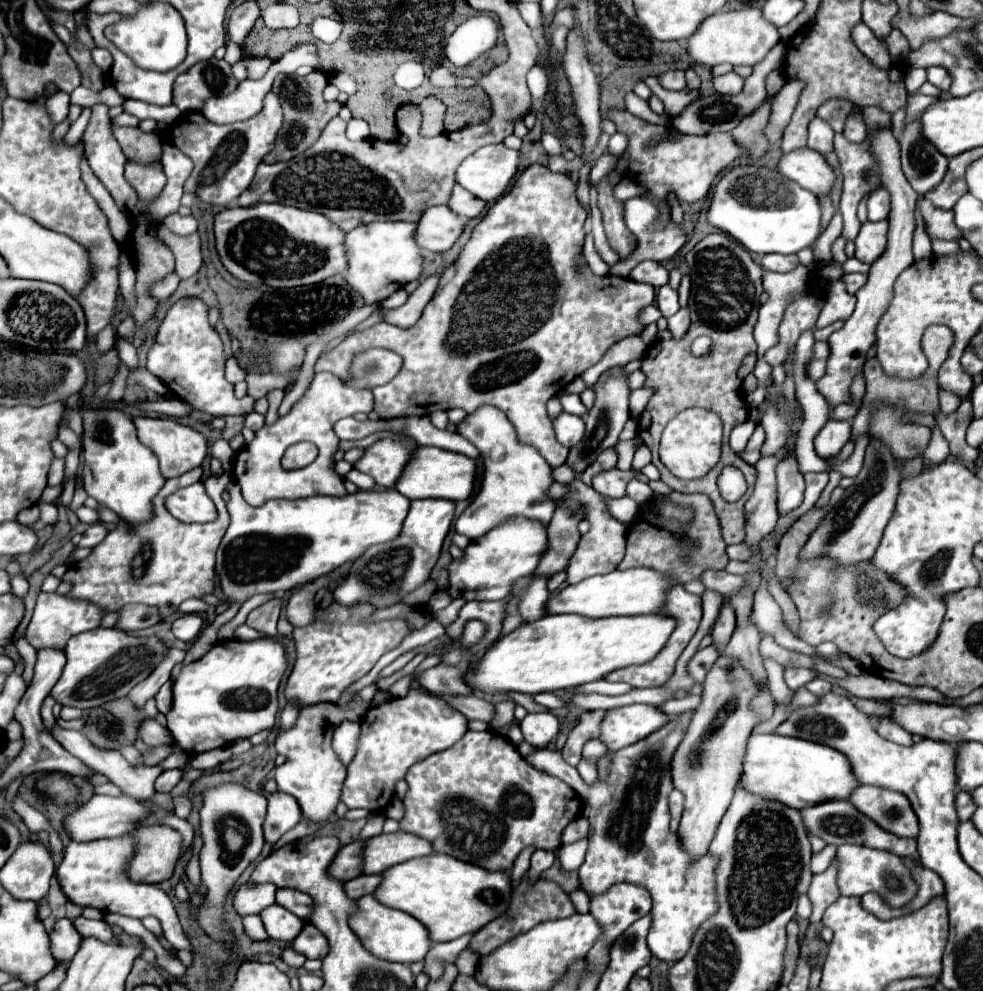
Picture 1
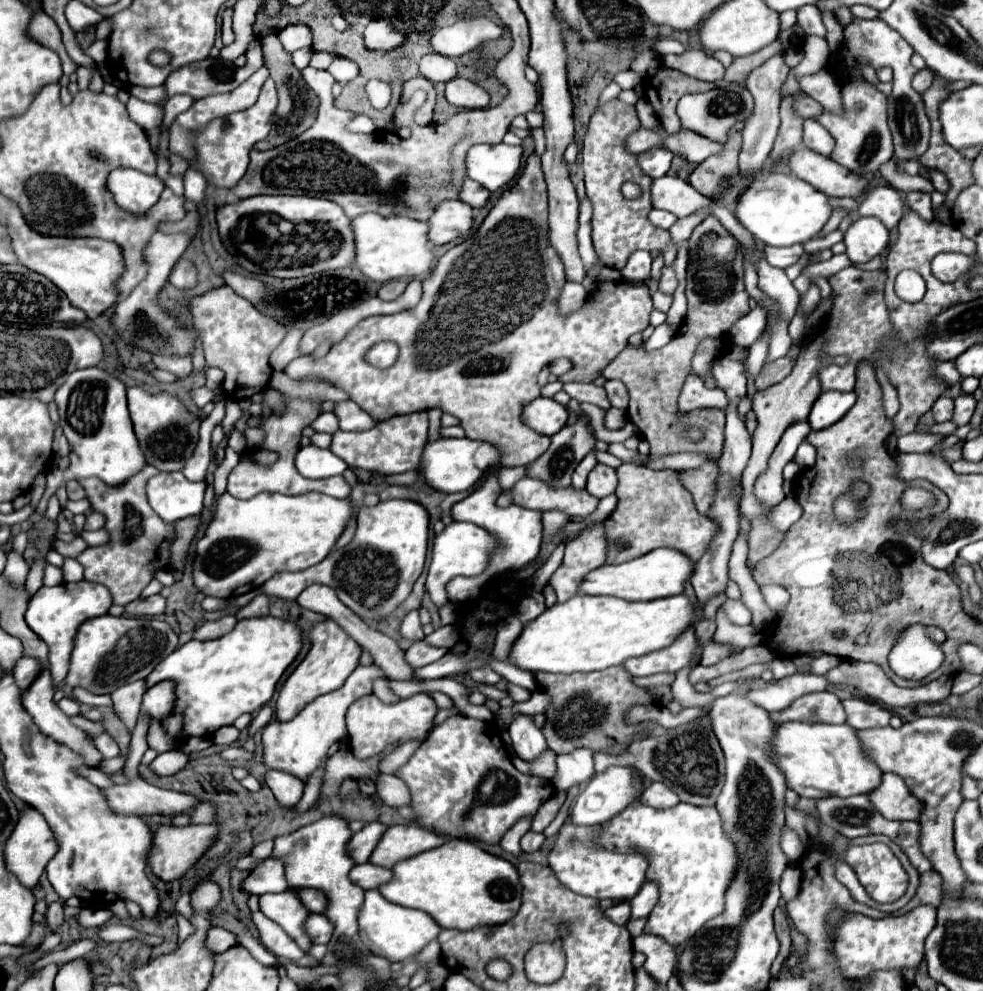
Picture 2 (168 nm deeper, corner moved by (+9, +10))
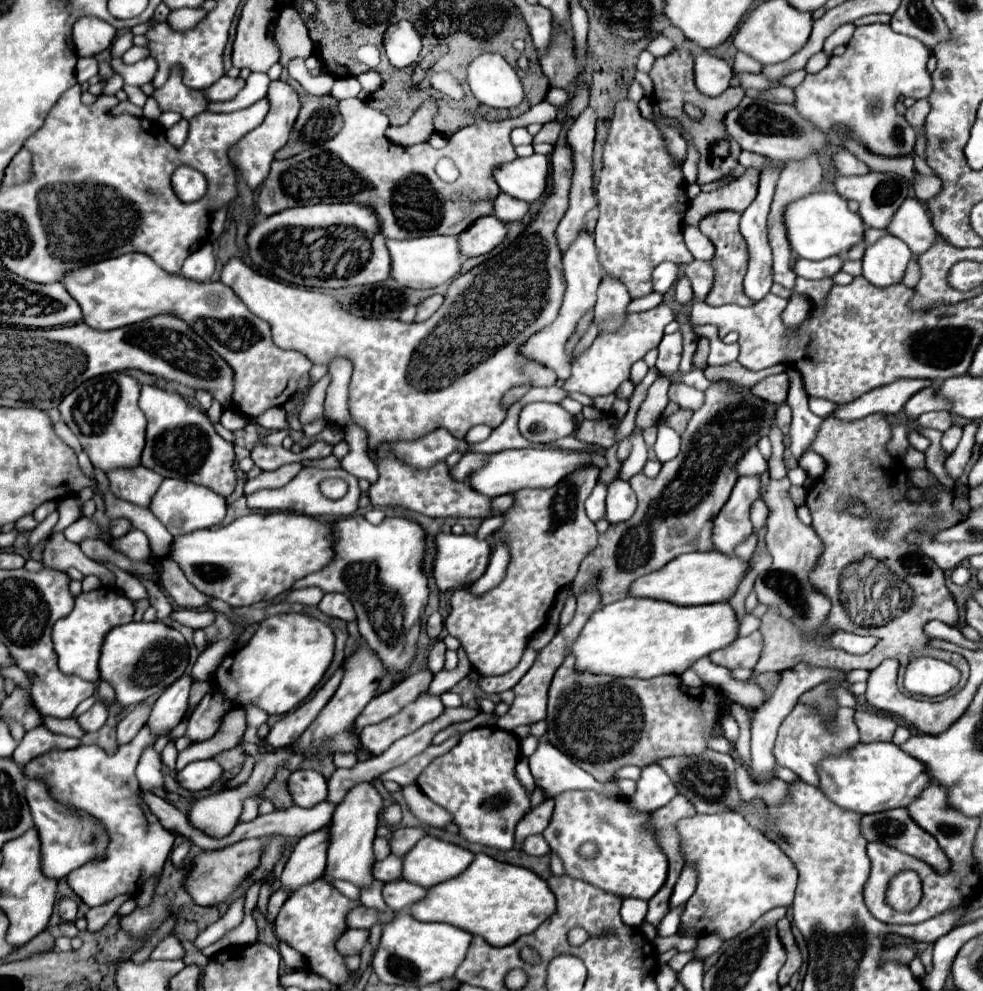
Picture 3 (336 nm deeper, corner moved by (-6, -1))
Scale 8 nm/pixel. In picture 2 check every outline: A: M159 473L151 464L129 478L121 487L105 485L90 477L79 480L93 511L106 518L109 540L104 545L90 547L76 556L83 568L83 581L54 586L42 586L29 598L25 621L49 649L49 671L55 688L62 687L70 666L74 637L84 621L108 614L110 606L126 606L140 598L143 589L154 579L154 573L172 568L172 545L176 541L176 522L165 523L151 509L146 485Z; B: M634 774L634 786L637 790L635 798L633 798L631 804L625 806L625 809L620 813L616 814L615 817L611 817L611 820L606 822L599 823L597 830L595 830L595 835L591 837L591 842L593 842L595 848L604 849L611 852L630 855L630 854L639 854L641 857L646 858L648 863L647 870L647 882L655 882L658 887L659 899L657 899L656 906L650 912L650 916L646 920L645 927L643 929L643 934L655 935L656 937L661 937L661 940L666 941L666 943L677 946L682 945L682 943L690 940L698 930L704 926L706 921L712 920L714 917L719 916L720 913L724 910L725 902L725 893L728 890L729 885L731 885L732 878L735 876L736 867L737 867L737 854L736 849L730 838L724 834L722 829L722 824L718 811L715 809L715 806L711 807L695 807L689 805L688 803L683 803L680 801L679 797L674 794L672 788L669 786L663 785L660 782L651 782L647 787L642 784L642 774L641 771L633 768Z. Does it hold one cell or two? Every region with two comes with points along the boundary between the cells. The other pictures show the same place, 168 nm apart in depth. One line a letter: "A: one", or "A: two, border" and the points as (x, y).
A: two, border (83, 580), (99, 582), (103, 585), (109, 591), (113, 603)
B: two, border (646, 787), (641, 792), (640, 799), (649, 806), (667, 808), (681, 803)

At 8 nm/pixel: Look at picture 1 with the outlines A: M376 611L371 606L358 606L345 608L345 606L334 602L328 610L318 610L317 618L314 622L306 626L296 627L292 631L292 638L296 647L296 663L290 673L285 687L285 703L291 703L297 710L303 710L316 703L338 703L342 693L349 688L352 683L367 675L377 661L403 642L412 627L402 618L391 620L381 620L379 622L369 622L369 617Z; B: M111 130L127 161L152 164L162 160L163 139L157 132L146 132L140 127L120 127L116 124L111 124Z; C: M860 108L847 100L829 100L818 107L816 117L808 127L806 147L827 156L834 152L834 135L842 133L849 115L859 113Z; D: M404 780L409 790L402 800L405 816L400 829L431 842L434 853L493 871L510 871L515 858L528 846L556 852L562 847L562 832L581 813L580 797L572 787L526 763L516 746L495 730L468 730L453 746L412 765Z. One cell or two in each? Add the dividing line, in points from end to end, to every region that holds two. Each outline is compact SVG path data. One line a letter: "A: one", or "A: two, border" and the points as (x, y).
A: one
B: one
C: two, border (816, 117), (827, 123), (836, 132)
D: one

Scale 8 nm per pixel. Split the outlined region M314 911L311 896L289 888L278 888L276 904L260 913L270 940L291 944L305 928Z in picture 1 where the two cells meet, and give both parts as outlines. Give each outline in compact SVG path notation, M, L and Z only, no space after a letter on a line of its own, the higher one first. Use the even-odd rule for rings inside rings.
M278 888L276 904L282 905L282 907L291 911L291 913L306 921L310 920L310 915L314 911L314 901L311 896L295 889Z
M273 904L260 913L270 940L291 944L305 928L306 920L300 919L279 904Z

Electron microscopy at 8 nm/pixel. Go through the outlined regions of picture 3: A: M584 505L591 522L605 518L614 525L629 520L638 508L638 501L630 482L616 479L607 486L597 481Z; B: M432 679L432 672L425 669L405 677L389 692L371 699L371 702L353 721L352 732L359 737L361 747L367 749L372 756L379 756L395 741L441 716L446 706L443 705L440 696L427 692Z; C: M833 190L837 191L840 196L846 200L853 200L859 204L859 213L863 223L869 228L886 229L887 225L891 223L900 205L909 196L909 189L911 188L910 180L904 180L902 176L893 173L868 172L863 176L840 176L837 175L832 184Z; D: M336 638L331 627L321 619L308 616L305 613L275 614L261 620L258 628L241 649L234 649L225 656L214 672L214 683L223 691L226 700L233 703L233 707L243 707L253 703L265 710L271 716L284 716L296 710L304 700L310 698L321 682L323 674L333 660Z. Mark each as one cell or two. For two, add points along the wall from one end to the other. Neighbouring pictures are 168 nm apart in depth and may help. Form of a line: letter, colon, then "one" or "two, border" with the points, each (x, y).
A: two, border (607, 486), (605, 493), (605, 517)
B: two, border (426, 691), (424, 690), (395, 714), (389, 715), (380, 721), (370, 723), (358, 736)
C: one
D: one

